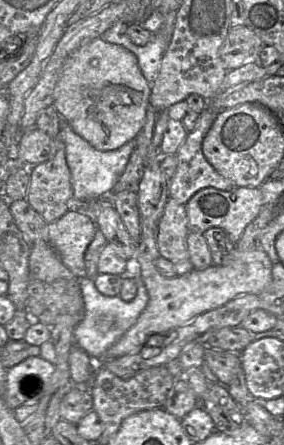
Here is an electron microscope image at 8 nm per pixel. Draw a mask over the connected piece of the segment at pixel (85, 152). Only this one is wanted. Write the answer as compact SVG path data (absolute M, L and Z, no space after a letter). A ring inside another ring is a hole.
M65 120L61 122L60 138L65 144L66 160L71 173L76 208L81 208L91 200L110 194L125 171L135 149L135 142L130 142L118 150L97 150L80 137Z

